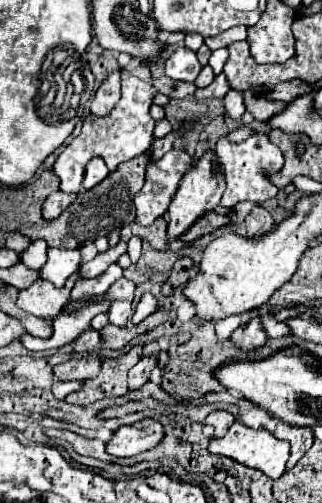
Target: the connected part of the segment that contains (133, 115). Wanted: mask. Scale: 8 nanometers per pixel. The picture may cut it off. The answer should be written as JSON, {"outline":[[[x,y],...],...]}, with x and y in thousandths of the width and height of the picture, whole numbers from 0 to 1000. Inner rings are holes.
{"outline":[[[407,151],[398,157],[379,153],[379,197],[348,217],[335,233],[298,233],[273,229],[255,245],[255,260],[242,272],[230,272],[205,296],[186,304],[186,312],[168,324],[174,348],[186,352],[186,376],[205,384],[242,384],[261,356],[261,332],[267,324],[311,308],[323,312],[342,340],[354,340],[373,324],[416,316],[422,308],[447,304],[472,288],[472,260],[478,260],[478,237],[466,233],[460,217],[472,209],[472,197],[488,177],[425,153]]]}

